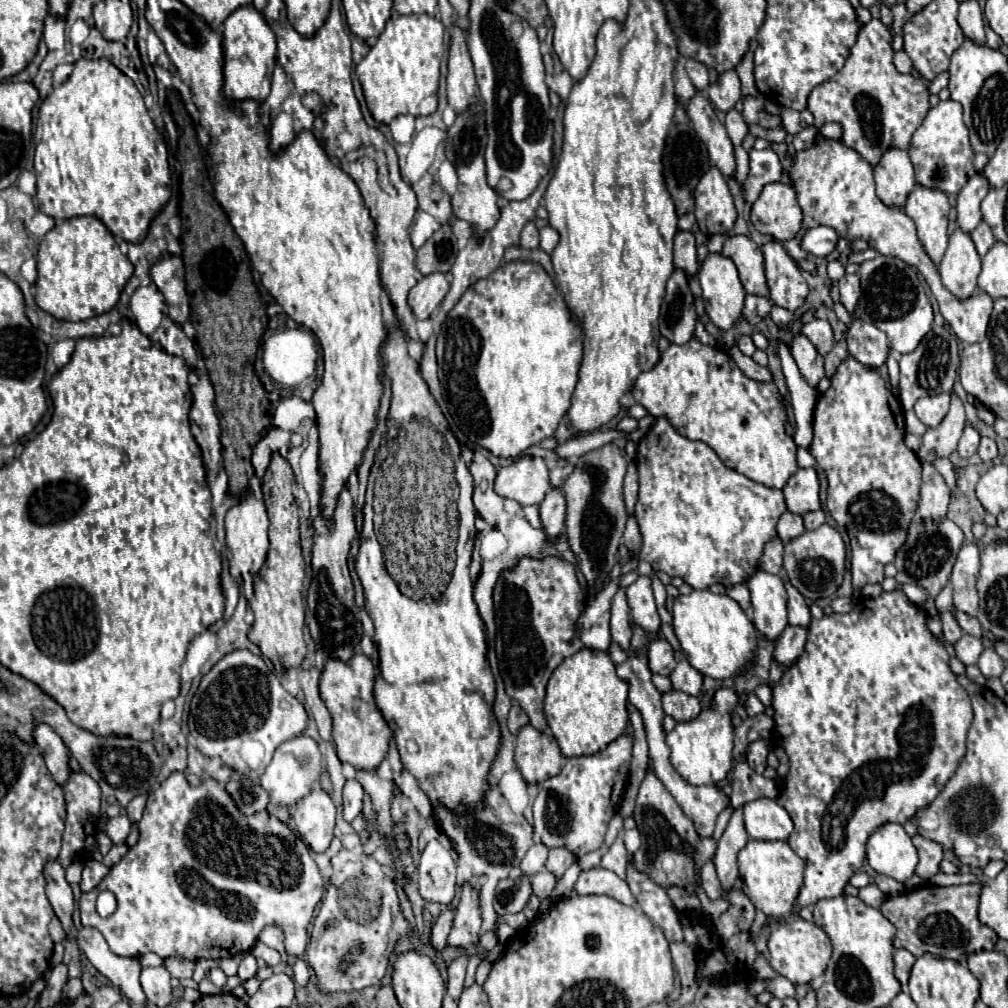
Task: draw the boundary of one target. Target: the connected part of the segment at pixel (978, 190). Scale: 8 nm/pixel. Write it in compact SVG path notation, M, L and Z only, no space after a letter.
M976 174L958 192L958 206L956 206L958 220L956 222L964 232L972 232L980 224L982 220L980 202L988 194L988 190L990 190L988 180L984 180L982 174Z

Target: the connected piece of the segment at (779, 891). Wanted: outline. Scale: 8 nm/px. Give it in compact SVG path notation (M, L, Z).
M748 840L738 854L740 878L744 882L742 892L752 904L766 916L786 920L792 912L792 904L800 892L804 878L804 862L784 840Z

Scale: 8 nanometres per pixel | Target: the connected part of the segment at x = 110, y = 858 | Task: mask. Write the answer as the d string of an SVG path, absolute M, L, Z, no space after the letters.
M126 844L112 846L112 848L110 848L110 852L104 856L102 864L104 864L104 866L108 866L108 868L110 868L110 866L114 866L114 864L116 864L116 862L126 854L126 852L128 852L128 846L126 846Z

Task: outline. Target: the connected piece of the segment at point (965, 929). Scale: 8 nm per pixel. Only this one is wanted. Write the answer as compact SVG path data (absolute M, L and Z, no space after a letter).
M924 884L902 892L898 896L888 896L880 906L880 912L896 926L896 948L906 948L916 958L930 952L940 958L960 960L972 952L992 950L996 946L996 932L978 920L978 898L980 884L962 886L934 886Z

